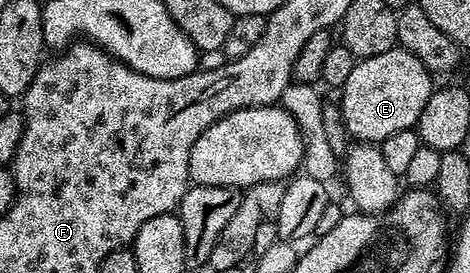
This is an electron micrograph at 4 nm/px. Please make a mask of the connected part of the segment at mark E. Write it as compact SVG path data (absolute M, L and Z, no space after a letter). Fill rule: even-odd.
M397 46L386 53L378 53L378 57L357 62L354 73L350 73L346 85L339 92L338 106L353 140L379 145L386 137L394 137L394 133L415 128L433 90L432 72L418 61L418 57L414 57L414 53Z

